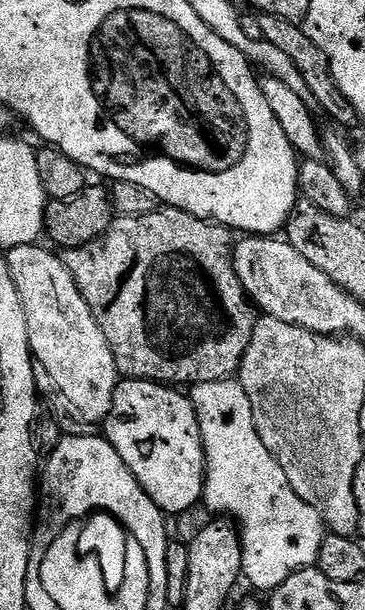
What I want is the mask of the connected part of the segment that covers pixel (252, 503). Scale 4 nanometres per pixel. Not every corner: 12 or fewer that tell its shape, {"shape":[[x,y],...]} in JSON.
{"shape":[[241,381],[188,396],[202,501],[240,526],[242,577],[317,566],[326,524],[264,447]]}

